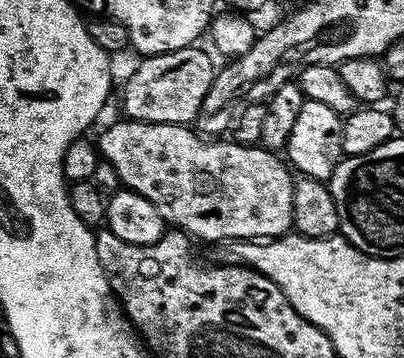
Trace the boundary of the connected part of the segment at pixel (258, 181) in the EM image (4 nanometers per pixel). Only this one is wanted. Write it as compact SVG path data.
M120 120L115 122L114 125L107 126L102 131L101 138L96 138L95 144L100 156L115 167L122 186L126 189L133 189L139 195L145 196L154 205L155 211L158 212L162 220L170 226L189 234L190 238L198 239L197 237L202 237L205 241L218 241L218 243L226 241L264 241L274 237L283 237L293 229L293 182L295 177L290 166L278 154L271 153L268 149L260 148L257 145L240 145L239 142L232 139L226 139L226 141L221 141L225 139L205 139L205 142L201 145L202 134L194 131L189 125Z

